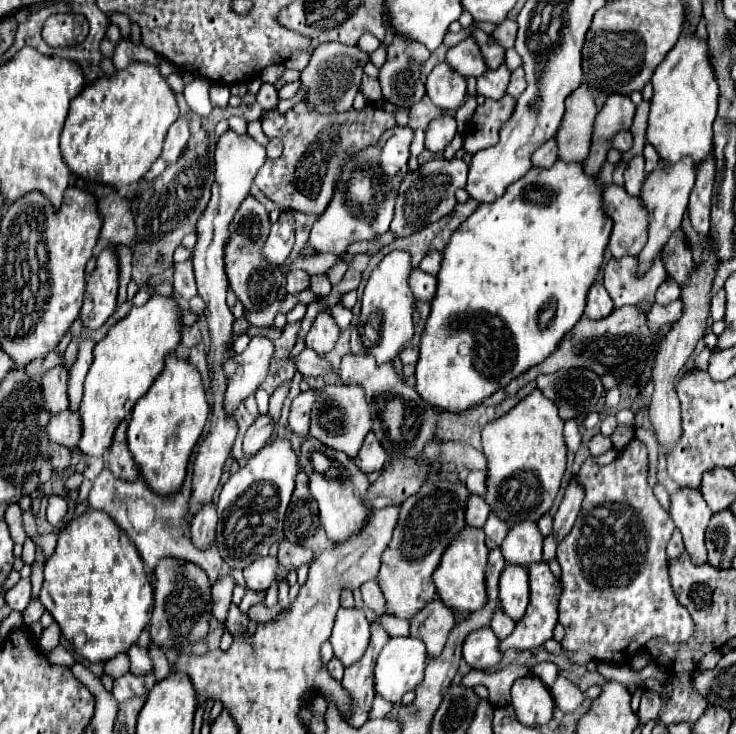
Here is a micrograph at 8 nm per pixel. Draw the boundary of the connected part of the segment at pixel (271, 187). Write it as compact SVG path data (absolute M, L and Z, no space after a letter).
M298 102L282 116L278 114L278 110L266 112L262 120L264 134L280 138L284 142L284 152L276 160L266 158L266 162L256 174L258 188L268 200L276 202L286 210L320 216L332 200L334 182L340 176L340 160L346 148L374 146L380 140L382 132L394 126L396 126L396 120L392 112L376 110L372 106L366 106L362 112L348 110L344 114L322 116L316 110L310 112L304 102Z

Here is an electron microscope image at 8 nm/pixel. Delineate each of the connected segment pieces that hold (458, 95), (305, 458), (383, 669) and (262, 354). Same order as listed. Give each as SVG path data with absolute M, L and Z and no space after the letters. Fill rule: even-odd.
M440 62L428 74L426 94L436 106L456 110L466 98L466 78L456 74L446 62Z
M308 436L302 446L300 446L300 452L298 452L298 464L300 468L308 474L310 478L310 494L316 498L318 502L318 508L320 508L320 520L322 520L322 526L328 534L328 538L338 544L338 542L344 542L348 540L352 534L360 532L362 526L364 526L364 520L366 516L370 514L370 510L366 508L364 504L364 496L368 492L368 476L364 472L360 472L356 466L354 466L354 460L348 458L344 452L338 452L338 450L330 450L326 448L320 440ZM314 450L320 450L324 452L328 458L332 458L334 462L334 470L330 470L332 474L318 474L314 468L312 468L312 452Z
M412 636L406 638L390 638L386 646L382 648L378 662L376 662L376 672L374 672L374 690L378 696L392 704L400 704L402 696L410 690L414 690L422 678L424 678L424 668L428 662L426 646L422 640L416 640Z
M256 336L250 340L248 348L242 354L234 354L230 360L224 362L226 372L226 394L224 394L224 408L232 414L236 408L260 388L264 378L268 376L270 358L274 352L274 344L268 338Z

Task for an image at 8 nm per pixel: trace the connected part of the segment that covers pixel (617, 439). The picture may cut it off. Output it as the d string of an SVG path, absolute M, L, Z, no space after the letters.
M618 424L618 426L616 426L616 432L612 434L614 448L616 448L616 450L622 450L632 438L634 438L634 428L632 428L632 426L626 426L626 424Z

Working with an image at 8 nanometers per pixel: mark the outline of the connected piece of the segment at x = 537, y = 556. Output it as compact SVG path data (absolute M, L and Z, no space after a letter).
M530 520L516 524L502 542L502 554L506 564L528 566L542 560L542 534L538 526Z

